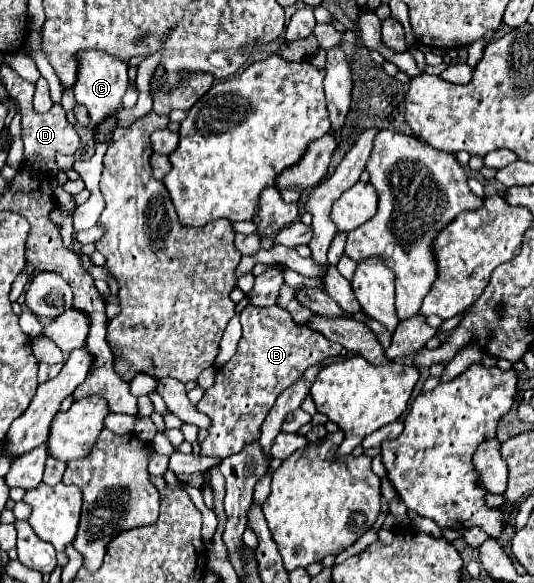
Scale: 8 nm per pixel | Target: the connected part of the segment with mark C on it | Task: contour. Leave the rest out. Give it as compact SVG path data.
M81 52L81 72L77 76L77 84L73 88L75 100L77 104L83 104L89 110L89 126L87 130L91 134L95 134L97 126L109 118L115 116L117 110L123 104L123 96L127 92L127 62L125 60L117 60L105 52Z

